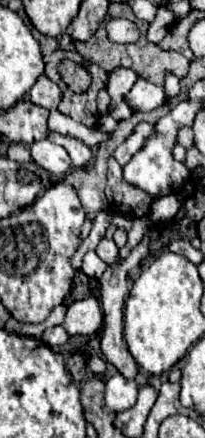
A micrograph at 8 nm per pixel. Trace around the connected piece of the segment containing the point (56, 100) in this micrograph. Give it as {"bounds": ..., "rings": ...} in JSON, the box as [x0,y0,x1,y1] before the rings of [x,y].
{"bounds":[30,75,62,111],"rings":[[[40,75],[38,81],[34,83],[34,87],[30,89],[30,97],[32,97],[32,101],[36,105],[54,111],[60,105],[62,91],[60,91],[60,87],[52,79],[48,79],[46,75]]]}

